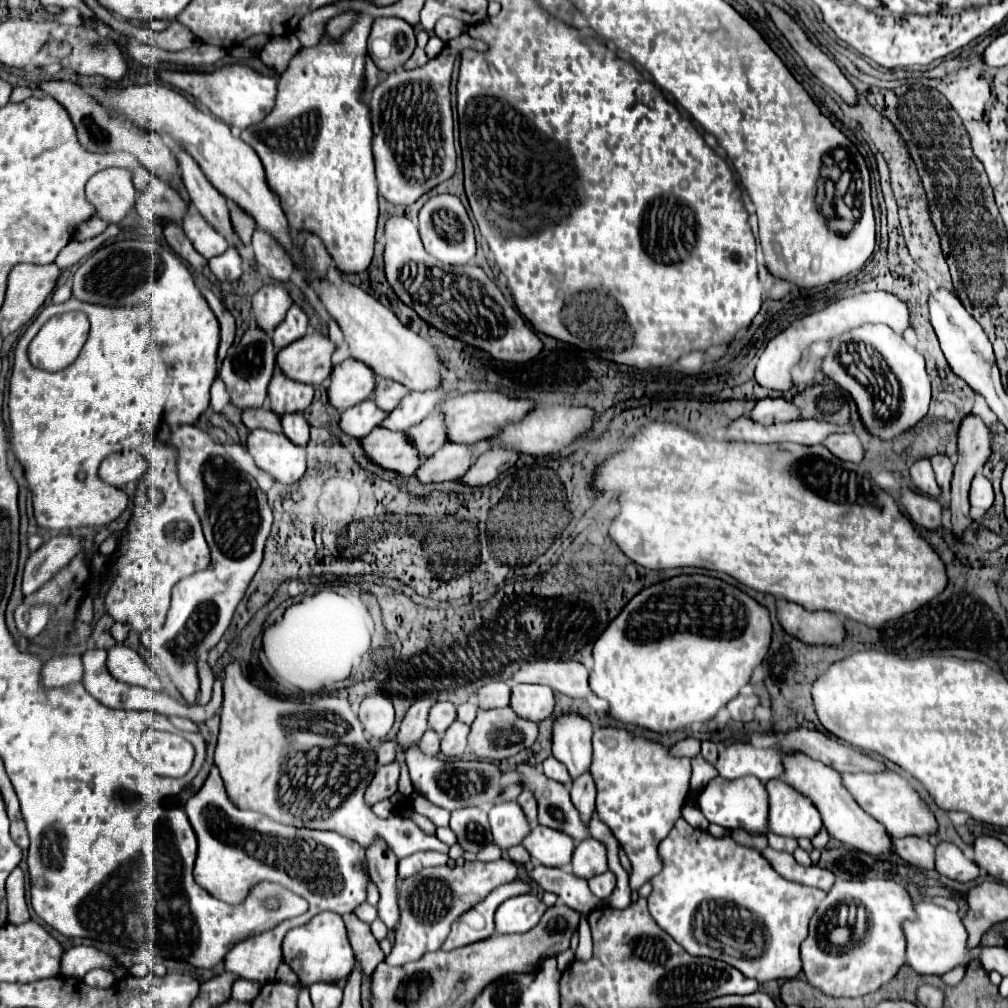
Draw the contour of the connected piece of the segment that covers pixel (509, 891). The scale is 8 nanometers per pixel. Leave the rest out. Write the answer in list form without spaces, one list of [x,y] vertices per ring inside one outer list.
[[[513,881],[513,883],[501,885],[495,891],[491,891],[481,903],[477,903],[477,907],[469,909],[461,917],[457,917],[457,921],[451,925],[451,933],[445,939],[441,949],[451,951],[451,949],[457,949],[457,947],[491,937],[495,931],[495,925],[493,925],[495,909],[505,899],[523,895],[527,891],[529,891],[529,883],[523,883],[523,881]]]

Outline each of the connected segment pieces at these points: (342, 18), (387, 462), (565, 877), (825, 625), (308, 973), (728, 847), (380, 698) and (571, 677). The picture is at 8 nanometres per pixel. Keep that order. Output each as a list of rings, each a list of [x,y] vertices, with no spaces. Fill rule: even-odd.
[[[343,13],[343,15],[339,15],[339,17],[335,17],[335,19],[331,19],[329,23],[327,23],[327,35],[331,35],[331,37],[337,37],[337,35],[341,35],[347,27],[349,27],[349,23],[353,21],[353,17],[355,17],[355,13]]]
[[[377,427],[363,437],[361,443],[373,463],[405,477],[413,475],[415,469],[421,467],[421,453],[417,453],[417,445],[409,443],[409,435],[405,431]]]
[[[537,865],[533,871],[527,873],[527,879],[535,885],[539,885],[543,891],[551,891],[559,897],[561,903],[569,905],[571,909],[587,915],[591,913],[601,901],[593,897],[593,893],[587,887],[587,881],[573,877],[565,869],[553,869]]]
[[[777,599],[777,619],[781,627],[809,645],[839,645],[845,637],[843,619],[829,611],[807,611],[797,603]]]
[[[325,911],[315,915],[309,923],[291,929],[283,941],[283,961],[297,973],[303,987],[309,987],[317,981],[335,983],[349,977],[349,973],[353,971],[355,959],[353,959],[353,951],[351,951],[341,915]]]
[[[677,819],[671,833],[659,843],[659,857],[663,869],[649,881],[653,887],[647,899],[649,913],[689,955],[725,961],[759,983],[797,977],[801,971],[799,945],[807,937],[809,919],[825,897],[825,891],[783,879],[761,851],[743,847],[731,837],[717,839],[707,831],[691,827],[685,819]]]
[[[387,693],[365,695],[359,707],[359,721],[371,737],[385,737],[393,727],[393,703]]]
[[[533,661],[523,663],[511,679],[515,683],[547,685],[569,697],[581,699],[591,691],[587,685],[587,677],[589,671],[577,661]]]

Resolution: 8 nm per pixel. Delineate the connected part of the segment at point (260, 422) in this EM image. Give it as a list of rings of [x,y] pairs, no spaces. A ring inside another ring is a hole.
[[[267,407],[261,409],[245,409],[243,411],[243,421],[245,425],[253,431],[253,429],[269,429],[269,431],[281,431],[281,417],[277,417],[277,413],[273,413]]]

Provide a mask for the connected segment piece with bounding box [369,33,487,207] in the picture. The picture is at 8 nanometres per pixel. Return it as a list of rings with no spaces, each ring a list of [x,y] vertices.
[[[467,33],[451,39],[443,51],[431,59],[427,65],[413,71],[391,73],[385,81],[381,81],[371,93],[371,123],[373,123],[373,155],[375,155],[375,171],[379,193],[393,205],[413,205],[423,193],[433,189],[435,185],[447,181],[455,173],[455,149],[453,149],[453,115],[451,115],[451,73],[457,55],[463,49],[483,49],[487,51],[483,41],[475,41]]]

